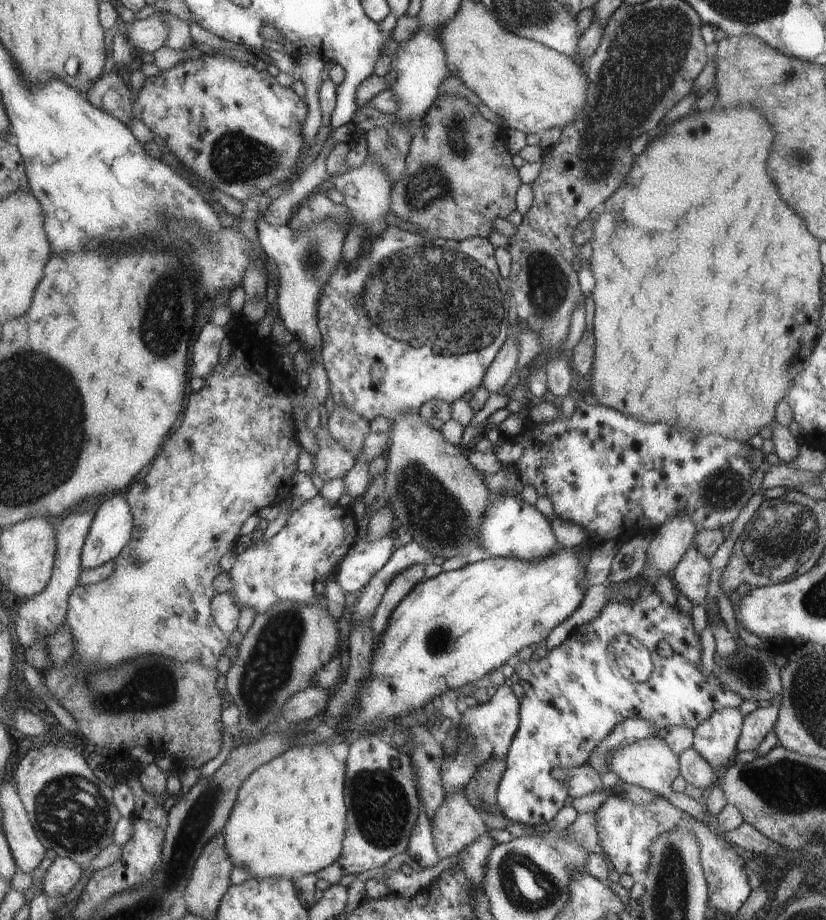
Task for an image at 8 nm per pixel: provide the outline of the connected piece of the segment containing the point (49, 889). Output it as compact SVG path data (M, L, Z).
M55 856L55 864L51 866L47 878L45 878L45 894L55 900L59 894L67 894L83 876L85 866L77 864L75 860L69 858L59 858Z

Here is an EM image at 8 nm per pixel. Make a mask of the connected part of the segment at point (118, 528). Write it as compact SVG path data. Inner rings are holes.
M127 492L111 494L105 502L99 504L97 518L91 526L89 536L87 536L85 550L83 550L83 572L79 576L79 586L93 586L93 584L107 580L115 570L119 554L127 548L127 544L131 544L133 536L135 536L135 518L133 518L131 502L127 500Z

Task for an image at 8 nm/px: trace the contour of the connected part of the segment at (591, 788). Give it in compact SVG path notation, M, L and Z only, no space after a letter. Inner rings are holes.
M581 764L579 768L563 768L563 766L555 766L551 770L551 776L555 780L559 780L567 790L569 790L569 796L575 800L575 798L581 798L585 794L591 794L601 786L601 780L599 780L599 774L597 770L591 766L591 764Z

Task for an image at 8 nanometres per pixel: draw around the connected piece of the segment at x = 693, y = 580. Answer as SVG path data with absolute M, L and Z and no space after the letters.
M695 544L687 548L683 560L679 560L675 572L671 572L671 580L677 594L685 594L689 604L705 602L705 590L709 584L709 560L701 552L701 548L697 548Z

